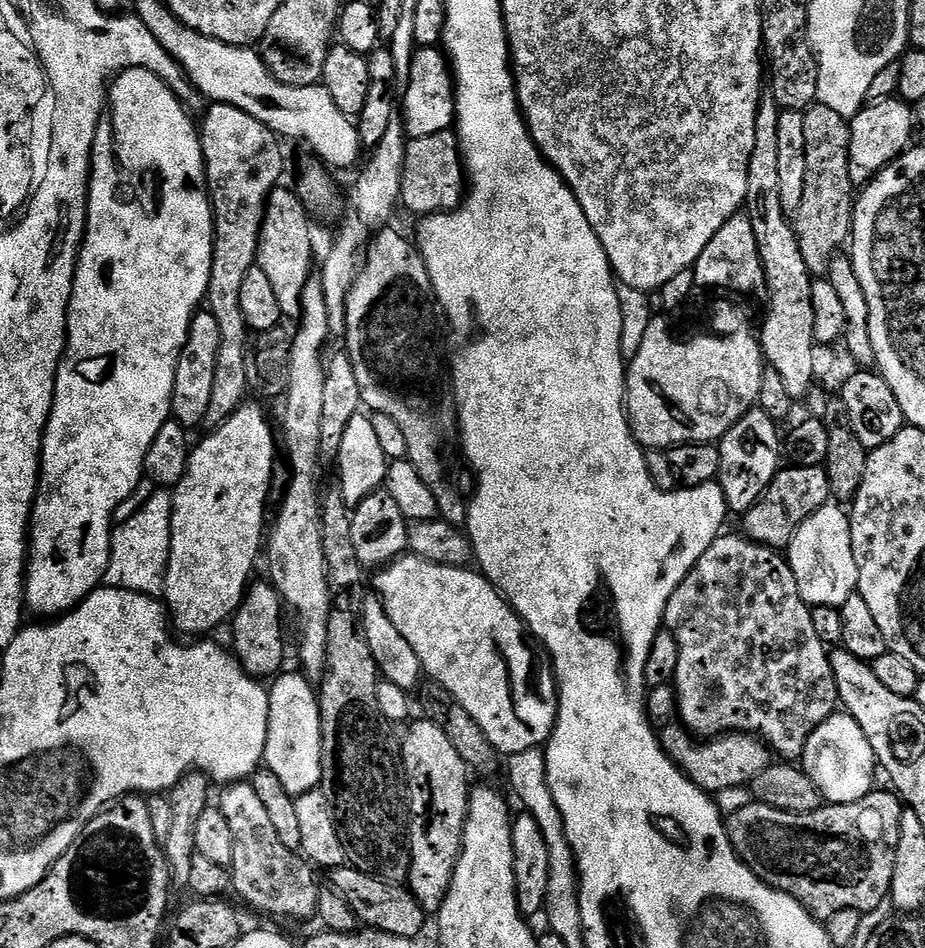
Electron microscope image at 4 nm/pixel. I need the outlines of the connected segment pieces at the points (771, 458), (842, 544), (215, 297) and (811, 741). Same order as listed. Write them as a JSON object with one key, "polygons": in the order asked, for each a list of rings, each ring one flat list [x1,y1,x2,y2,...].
{"polygons":[[[759,406,751,408,718,442,720,475,718,483,733,513,743,514,763,496,766,486,782,467,782,432]],[[829,502,814,514,810,514,810,518,806,518,802,526,798,526,794,538,786,549,786,559,790,570,794,570,794,582,798,582,800,596,812,608,818,606,841,608,846,598,850,598,857,591,858,562,854,562,854,546,850,542,849,513,845,509,843,512,840,508,843,507,839,503]],[[209,103,202,119,198,131,204,155,204,178,212,201,212,265,206,308,218,318,220,335,214,391,204,424,214,429,245,403,247,396,244,395,250,392,246,378,250,329,246,318,242,318,238,297,246,273,256,267,264,207,268,204,269,194,281,183,284,152,280,149,281,137,258,122,258,118,250,118,246,110,238,110,238,106]],[[843,710,826,718,822,726,812,731,804,747,802,767,829,804,858,802,858,798,873,791,872,779,876,772,878,776,876,755,866,734,862,734,862,726,858,726,858,722]]]}

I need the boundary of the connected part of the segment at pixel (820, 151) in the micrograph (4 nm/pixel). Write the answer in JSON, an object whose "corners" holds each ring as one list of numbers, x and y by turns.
{"corners":[[815,103,804,112,802,131,806,133,806,186,802,190,802,206,794,213,794,227,798,246,802,246,802,259,813,277,825,275,830,262,849,243,852,235,852,215,856,209,854,185,850,178,850,130,849,121,842,114,830,110,830,106]]}

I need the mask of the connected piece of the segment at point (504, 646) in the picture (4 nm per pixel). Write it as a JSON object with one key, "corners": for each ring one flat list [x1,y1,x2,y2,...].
{"corners":[[405,554,375,573,374,592,379,596,386,614,390,614,390,622,398,626,402,638,406,638,414,654,418,654,423,675,431,683,444,687,463,706,466,714,482,726,496,751,508,756,531,752,547,745,548,737,556,726,556,674,551,663,530,639,524,621,512,605,486,577,472,570,468,566,442,566]]}

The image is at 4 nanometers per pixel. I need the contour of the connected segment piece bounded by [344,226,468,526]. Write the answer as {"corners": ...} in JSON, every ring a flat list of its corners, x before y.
{"corners":[[385,226,368,242,360,273,344,303,344,332,348,336,346,354,354,362,358,390,362,390,362,405,369,413,377,412,394,418,394,423,406,438,407,460,418,470,422,482,430,486,440,516,446,522,460,526,468,519,464,484,460,481,462,441,458,431,456,394,452,391,450,371,450,325,444,308,432,285,426,262,419,247,412,244,392,226]]}

